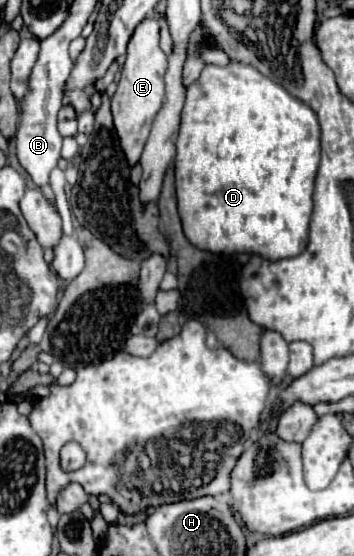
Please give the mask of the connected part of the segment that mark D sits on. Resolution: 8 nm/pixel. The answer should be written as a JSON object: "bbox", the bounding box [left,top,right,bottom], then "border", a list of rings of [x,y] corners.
{"bbox":[174,63,320,261],"border":[[[228,63],[224,67],[220,65],[206,65],[194,81],[186,89],[186,101],[182,107],[180,115],[180,135],[176,139],[176,159],[174,159],[174,169],[176,169],[176,195],[178,195],[178,213],[182,219],[184,233],[188,241],[210,253],[250,253],[250,255],[260,255],[262,259],[270,261],[270,235],[272,239],[280,239],[280,259],[296,257],[300,255],[306,245],[308,245],[308,223],[312,215],[312,191],[314,191],[314,177],[318,171],[318,161],[320,161],[320,129],[318,129],[318,119],[314,111],[286,93],[282,85],[270,81],[268,77],[262,77],[258,69],[252,65],[242,65],[242,63]]]}

